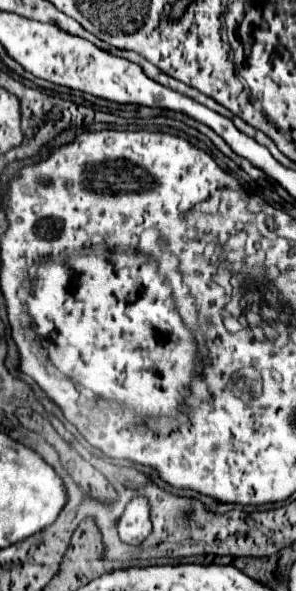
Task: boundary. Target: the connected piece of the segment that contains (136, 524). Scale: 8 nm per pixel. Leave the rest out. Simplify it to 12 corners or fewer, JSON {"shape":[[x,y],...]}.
{"shape":[[145,498],[127,504],[117,522],[125,544],[141,544],[151,532]]}

